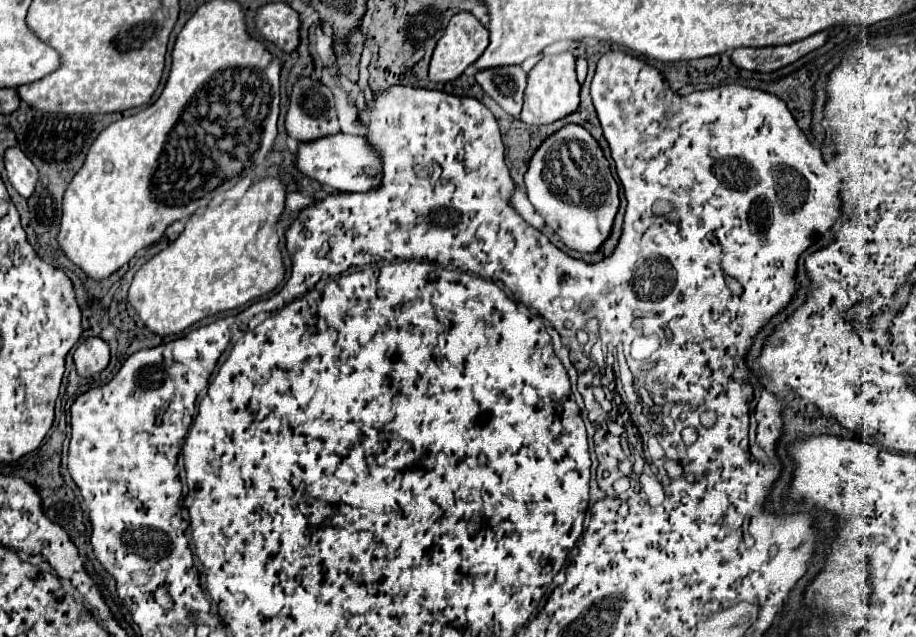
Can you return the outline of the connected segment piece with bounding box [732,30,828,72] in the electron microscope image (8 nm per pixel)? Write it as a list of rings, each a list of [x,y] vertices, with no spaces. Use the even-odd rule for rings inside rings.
[[[828,30],[812,34],[804,40],[786,46],[766,46],[766,48],[736,48],[732,52],[732,62],[738,68],[756,70],[756,72],[774,72],[782,66],[796,62],[798,58],[806,56],[808,52],[824,46],[828,40]]]

